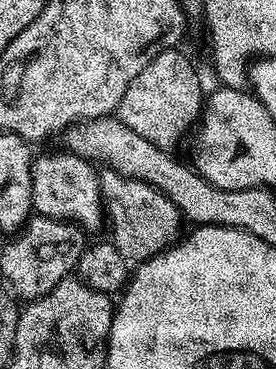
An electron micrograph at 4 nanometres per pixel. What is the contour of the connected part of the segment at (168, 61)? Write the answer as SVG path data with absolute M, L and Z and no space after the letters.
M171 48L155 55L155 59L151 59L135 79L131 79L131 87L123 91L121 105L116 111L116 116L131 127L135 135L143 135L143 139L167 150L172 150L173 145L180 143L181 136L198 124L203 108L201 77L196 67L177 52L181 51Z

